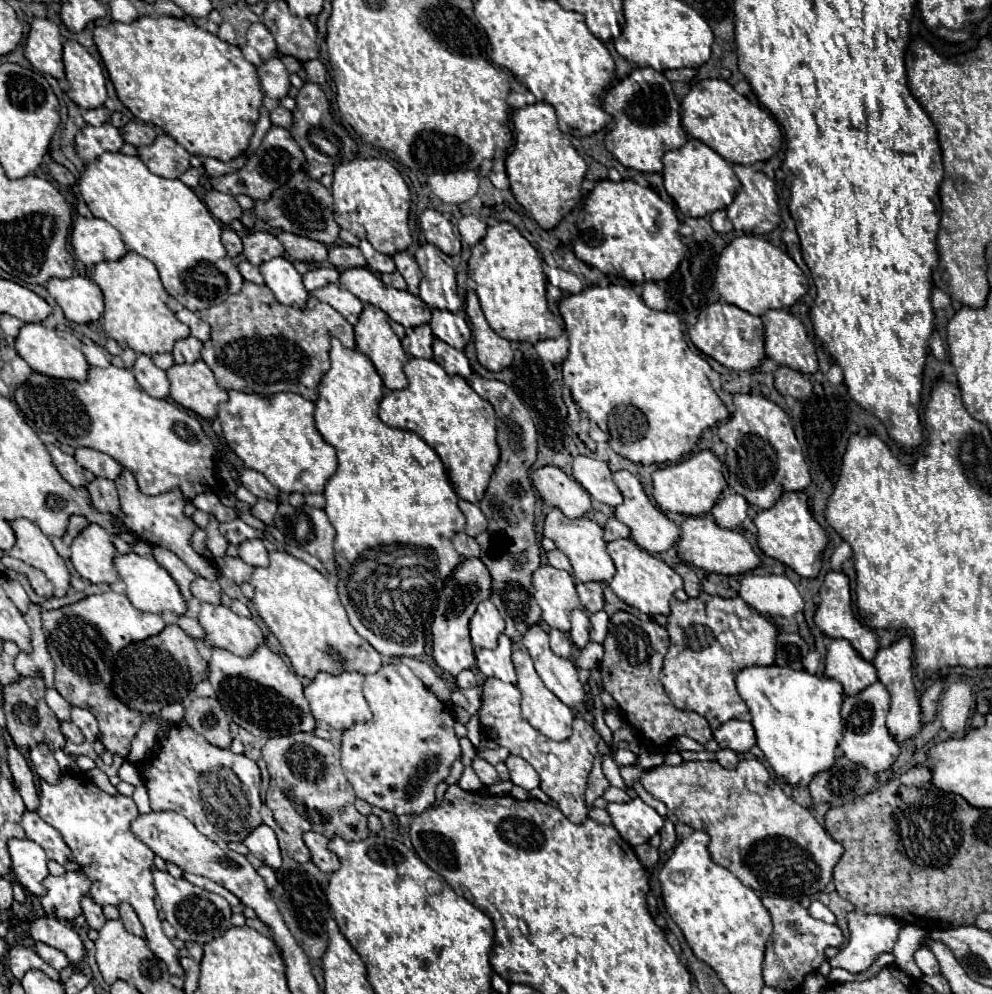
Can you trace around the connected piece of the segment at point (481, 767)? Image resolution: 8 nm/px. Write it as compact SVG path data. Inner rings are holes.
M475 757L475 759L473 759L473 769L475 769L475 773L477 773L479 781L481 781L485 787L491 787L491 785L495 785L495 783L499 783L499 781L501 781L501 779L497 777L495 767L493 767L493 765L489 765L487 761L479 759L479 757Z

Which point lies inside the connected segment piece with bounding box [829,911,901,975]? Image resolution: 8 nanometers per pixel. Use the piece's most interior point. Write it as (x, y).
(871, 935)

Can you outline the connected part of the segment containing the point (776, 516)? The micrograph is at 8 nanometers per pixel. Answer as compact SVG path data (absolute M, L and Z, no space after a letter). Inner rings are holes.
M783 493L781 499L765 511L759 511L753 519L757 527L757 543L759 549L781 561L783 565L789 565L795 573L801 577L817 577L823 565L823 551L829 545L827 531L815 521L807 507L807 499L801 493Z

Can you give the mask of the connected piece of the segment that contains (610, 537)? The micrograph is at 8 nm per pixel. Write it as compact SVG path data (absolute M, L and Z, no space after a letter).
M609 517L607 519L607 523L605 523L605 541L615 541L615 539L627 539L627 537L631 537L631 529L625 525L625 523L621 523L617 517Z

